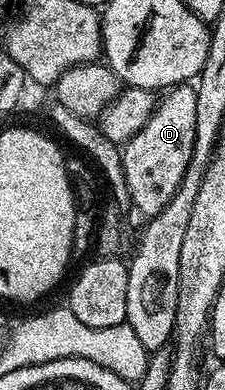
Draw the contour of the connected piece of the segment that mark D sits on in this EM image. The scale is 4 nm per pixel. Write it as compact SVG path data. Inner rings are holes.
M192 84L175 85L160 98L157 110L147 119L143 131L139 131L125 142L121 149L121 162L123 163L123 175L127 179L127 191L132 208L145 213L146 218L154 217L179 191L179 183L187 171L187 163L191 163L191 155L195 147L195 95L196 88Z

